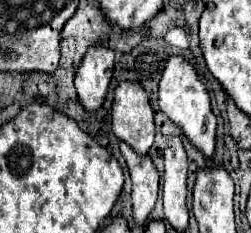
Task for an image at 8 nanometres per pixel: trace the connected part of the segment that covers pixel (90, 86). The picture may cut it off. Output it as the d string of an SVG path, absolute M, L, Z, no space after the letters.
M97 44L87 48L81 66L75 74L75 88L79 94L79 102L89 110L95 112L97 108L101 108L109 82L111 82L111 74L113 74L113 56L115 52Z

